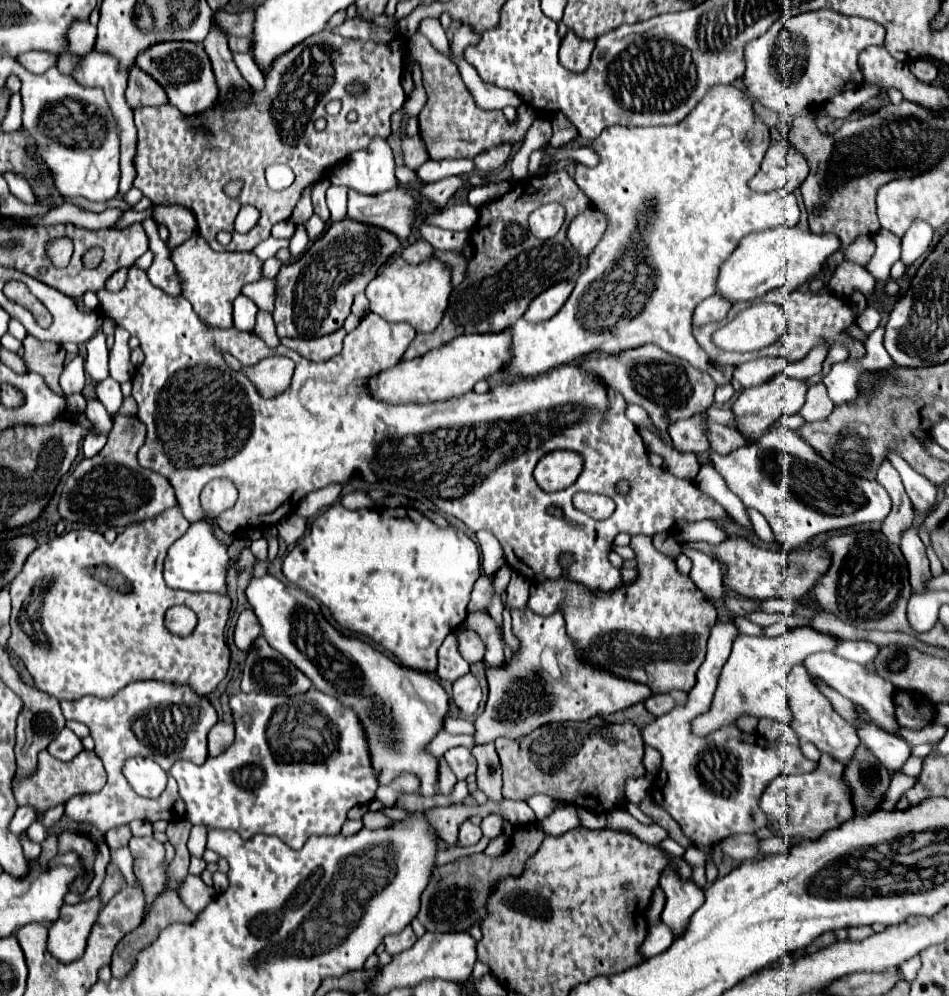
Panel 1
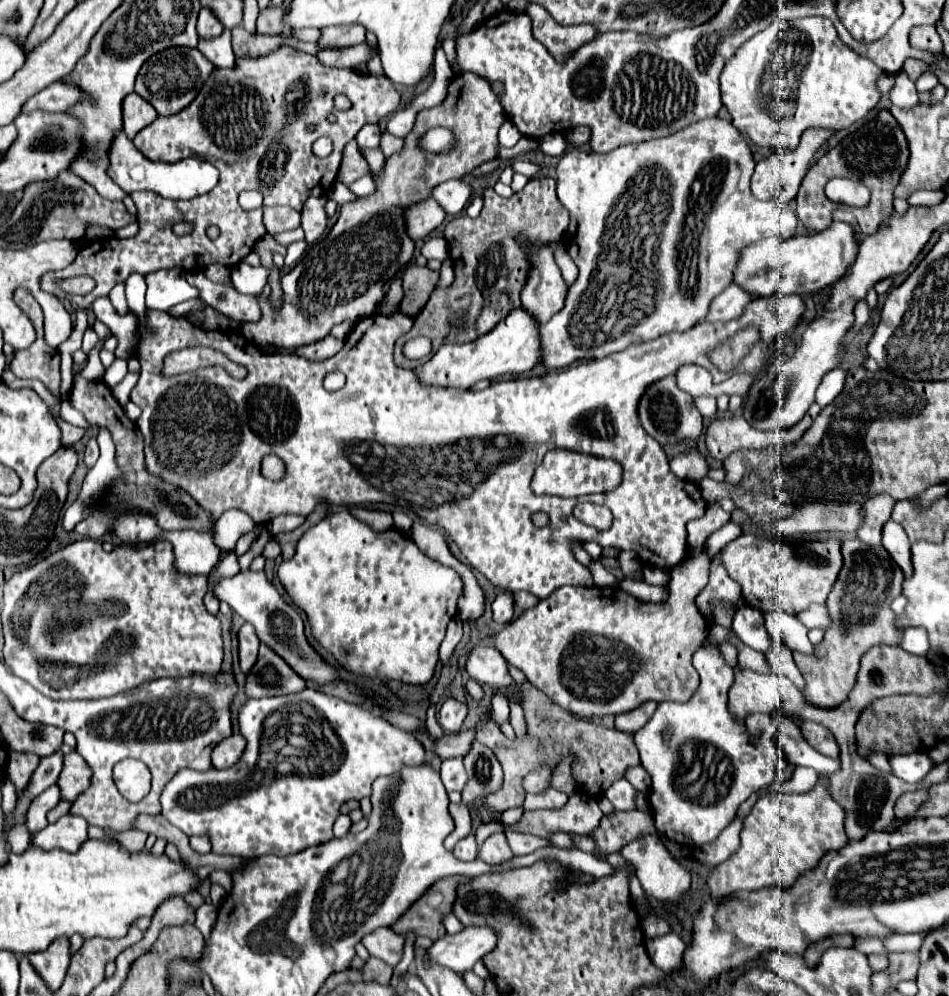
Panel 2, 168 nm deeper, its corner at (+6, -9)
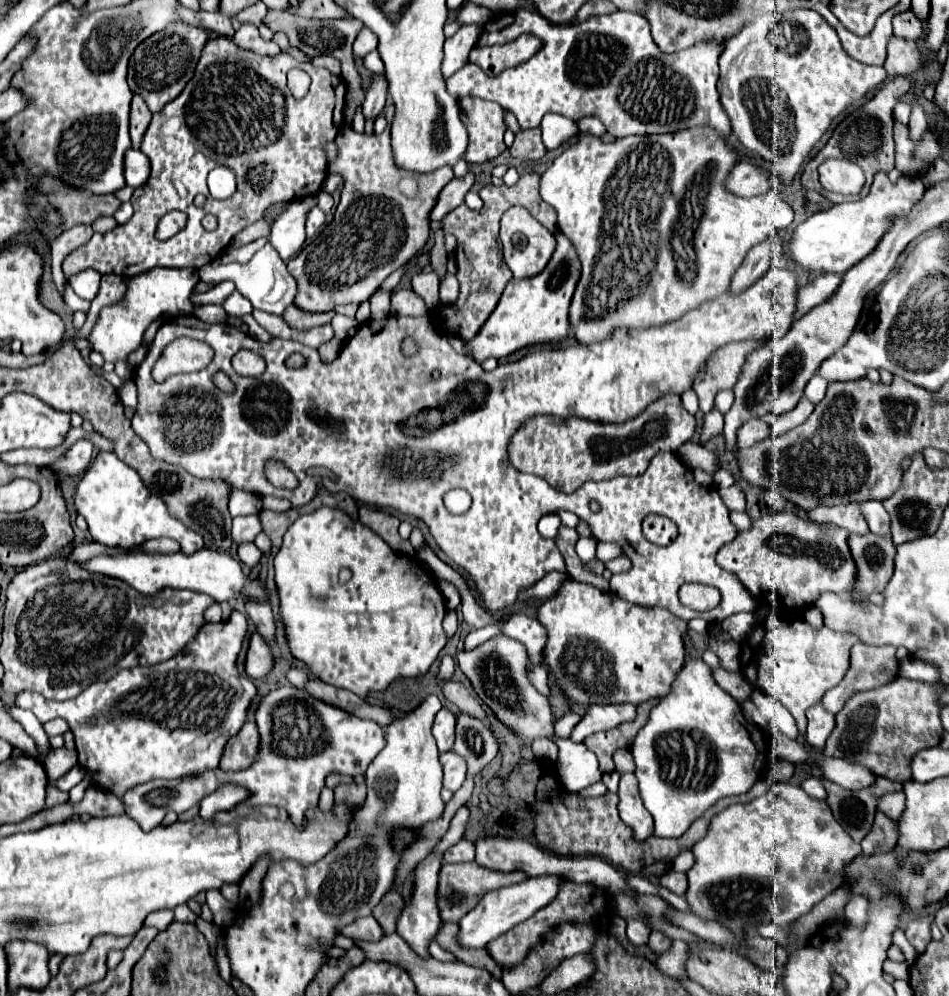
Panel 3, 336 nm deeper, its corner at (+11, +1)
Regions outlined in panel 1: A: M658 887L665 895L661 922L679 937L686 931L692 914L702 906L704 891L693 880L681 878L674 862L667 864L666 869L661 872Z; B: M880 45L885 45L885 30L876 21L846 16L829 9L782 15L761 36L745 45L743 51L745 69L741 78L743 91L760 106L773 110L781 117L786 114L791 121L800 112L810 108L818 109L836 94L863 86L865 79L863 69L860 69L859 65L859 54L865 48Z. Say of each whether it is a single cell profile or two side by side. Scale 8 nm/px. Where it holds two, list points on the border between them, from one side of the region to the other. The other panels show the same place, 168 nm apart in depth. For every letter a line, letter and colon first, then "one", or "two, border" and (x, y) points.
A: one
B: one

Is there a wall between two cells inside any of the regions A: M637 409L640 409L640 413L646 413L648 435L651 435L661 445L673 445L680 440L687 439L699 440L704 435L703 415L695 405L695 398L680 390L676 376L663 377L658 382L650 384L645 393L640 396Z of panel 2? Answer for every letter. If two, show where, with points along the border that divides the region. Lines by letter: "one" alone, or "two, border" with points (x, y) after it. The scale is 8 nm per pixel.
A: one

